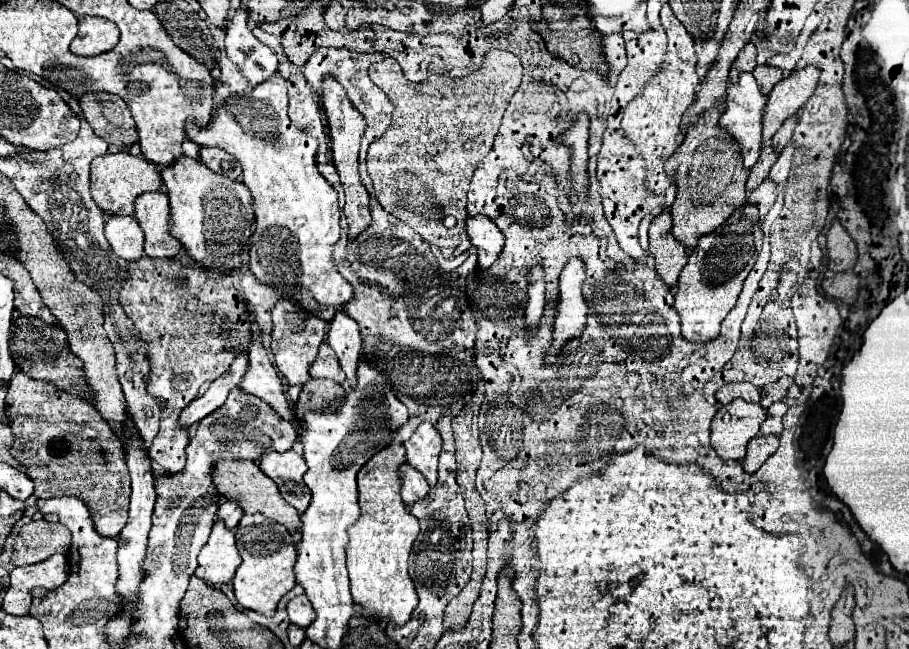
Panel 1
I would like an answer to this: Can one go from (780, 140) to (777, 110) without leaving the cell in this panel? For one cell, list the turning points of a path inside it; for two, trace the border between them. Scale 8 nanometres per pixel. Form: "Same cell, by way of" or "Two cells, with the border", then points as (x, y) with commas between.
Two cells, with the border (770, 145), (771, 138), (782, 126), (782, 123), (792, 117), (792, 115), (797, 114)

